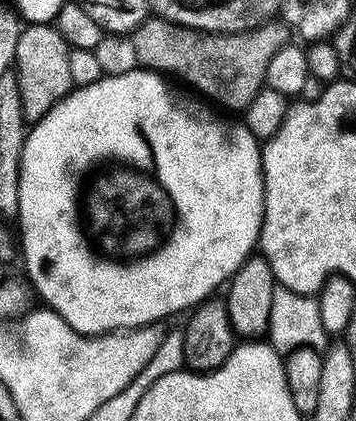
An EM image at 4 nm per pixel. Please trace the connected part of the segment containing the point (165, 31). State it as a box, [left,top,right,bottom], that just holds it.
[130,17,289,113]

